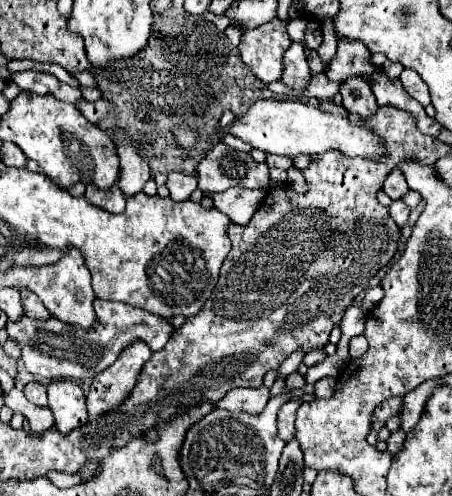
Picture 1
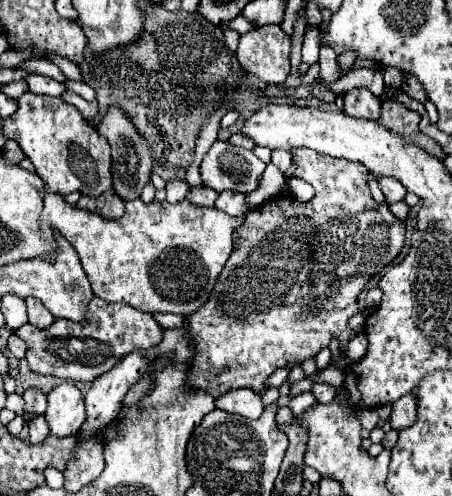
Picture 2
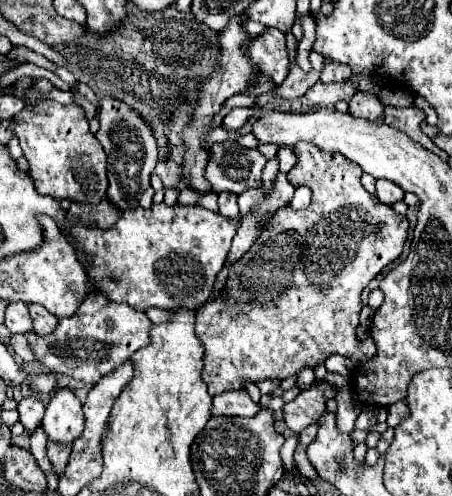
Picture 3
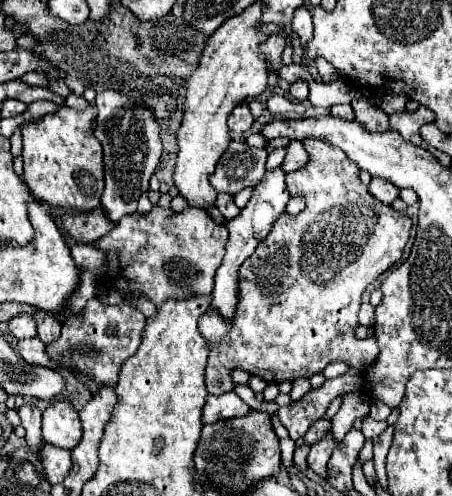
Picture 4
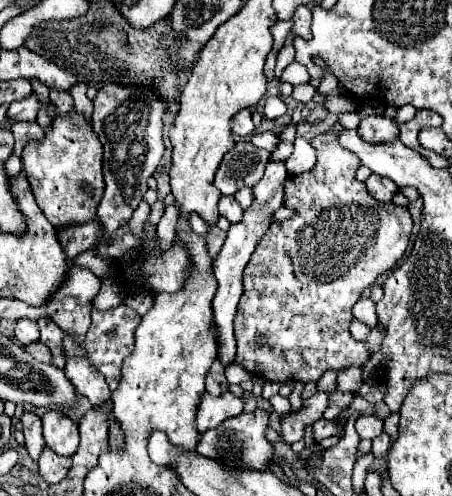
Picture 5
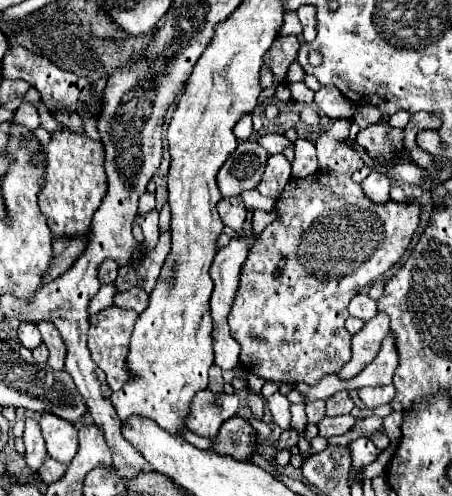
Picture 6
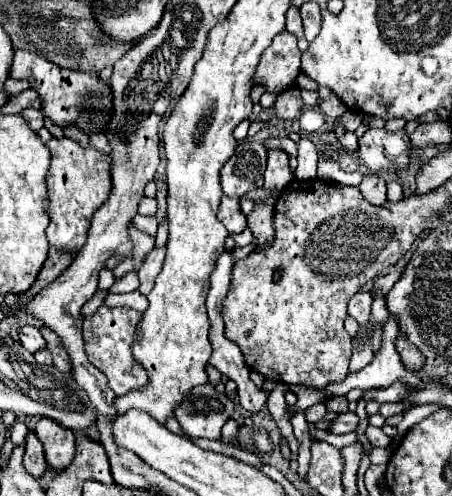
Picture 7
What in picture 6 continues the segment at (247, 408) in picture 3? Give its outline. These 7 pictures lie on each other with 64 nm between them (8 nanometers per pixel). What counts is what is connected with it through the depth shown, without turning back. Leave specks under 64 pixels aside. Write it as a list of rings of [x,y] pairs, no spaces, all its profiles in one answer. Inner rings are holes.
[[[208,388],[198,392],[190,406],[188,428],[204,438],[218,434],[218,428],[224,420],[232,418],[238,412],[240,400],[234,394],[212,394]]]

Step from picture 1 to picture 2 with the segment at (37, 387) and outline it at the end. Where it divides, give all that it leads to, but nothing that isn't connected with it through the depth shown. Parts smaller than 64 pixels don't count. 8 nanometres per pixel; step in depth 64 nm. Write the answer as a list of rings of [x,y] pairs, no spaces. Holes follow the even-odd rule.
[[[28,388],[24,392],[24,402],[26,402],[26,412],[30,414],[42,414],[46,412],[46,406],[48,406],[44,392],[38,388]]]

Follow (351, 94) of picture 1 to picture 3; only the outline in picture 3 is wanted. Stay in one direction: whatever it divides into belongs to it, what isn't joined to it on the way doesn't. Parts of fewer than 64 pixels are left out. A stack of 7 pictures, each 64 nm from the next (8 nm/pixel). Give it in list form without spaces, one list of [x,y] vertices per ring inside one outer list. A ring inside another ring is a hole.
[[[356,92],[350,102],[350,114],[356,116],[356,118],[366,118],[366,120],[372,120],[372,122],[382,122],[384,120],[384,106],[382,102],[378,100],[378,96],[370,94],[370,92]]]

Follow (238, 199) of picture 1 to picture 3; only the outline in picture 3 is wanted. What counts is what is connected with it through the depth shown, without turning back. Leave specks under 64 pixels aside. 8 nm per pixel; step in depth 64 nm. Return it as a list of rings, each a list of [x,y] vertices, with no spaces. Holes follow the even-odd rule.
[[[220,192],[218,194],[218,208],[220,208],[220,214],[222,216],[228,216],[228,218],[236,218],[240,212],[238,212],[238,196],[232,196],[232,192]]]

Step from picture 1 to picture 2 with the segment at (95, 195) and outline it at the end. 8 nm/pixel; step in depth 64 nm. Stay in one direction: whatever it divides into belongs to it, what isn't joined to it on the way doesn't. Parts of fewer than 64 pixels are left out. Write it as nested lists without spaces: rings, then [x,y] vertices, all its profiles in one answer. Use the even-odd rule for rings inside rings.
[[[112,190],[104,192],[104,196],[98,196],[98,198],[80,196],[76,206],[94,210],[94,212],[102,214],[104,218],[120,218],[124,214],[124,200],[120,200],[120,196],[116,196]]]

